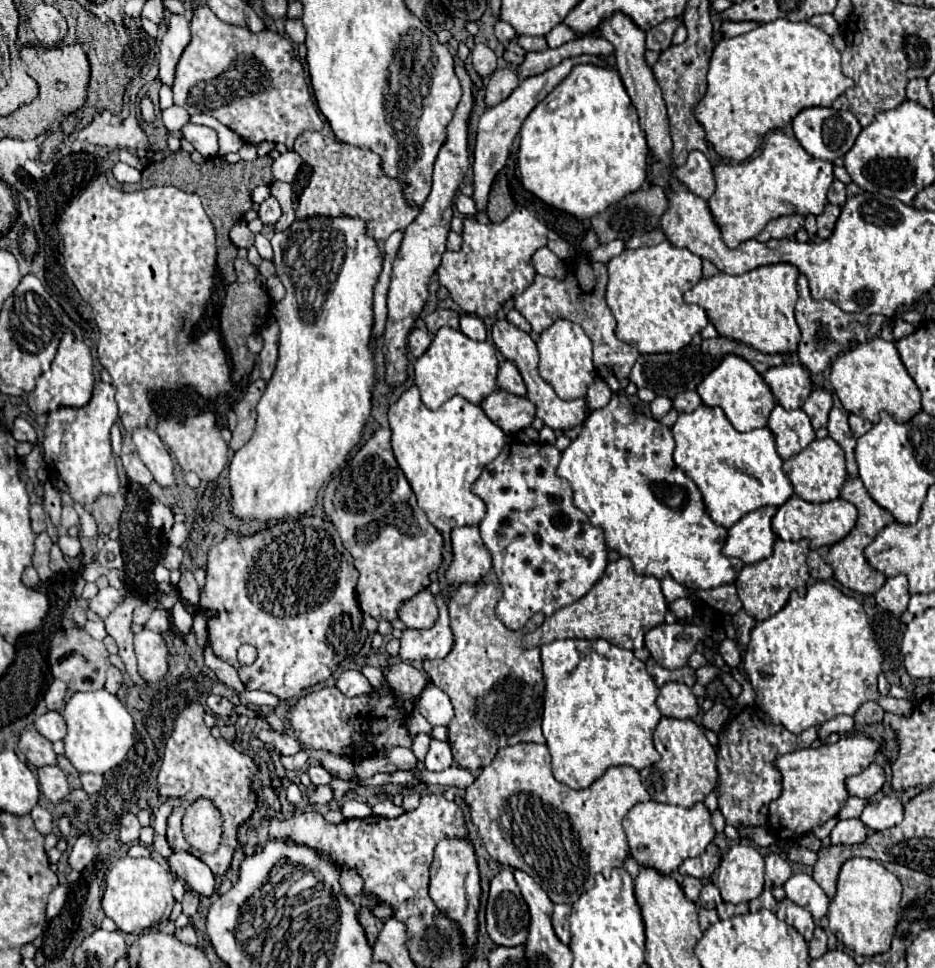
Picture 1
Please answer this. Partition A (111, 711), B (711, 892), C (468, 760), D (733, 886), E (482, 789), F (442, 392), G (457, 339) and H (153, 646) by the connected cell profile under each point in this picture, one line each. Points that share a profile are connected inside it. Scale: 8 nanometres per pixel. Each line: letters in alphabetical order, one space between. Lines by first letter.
A
B
C
D
E
F G
H

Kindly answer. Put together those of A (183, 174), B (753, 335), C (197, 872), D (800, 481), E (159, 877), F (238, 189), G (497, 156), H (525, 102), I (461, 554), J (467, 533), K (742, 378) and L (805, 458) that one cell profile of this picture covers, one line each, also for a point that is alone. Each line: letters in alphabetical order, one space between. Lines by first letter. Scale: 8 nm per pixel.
A F
B
C
D L
E
G H
I J
K

